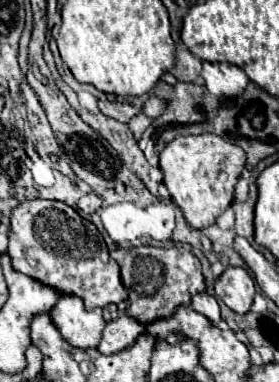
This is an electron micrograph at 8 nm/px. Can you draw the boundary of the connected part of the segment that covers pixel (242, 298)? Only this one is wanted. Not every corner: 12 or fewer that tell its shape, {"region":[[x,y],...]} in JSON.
{"region":[[229,266],[215,294],[233,312],[249,312],[255,282],[245,268]]}

